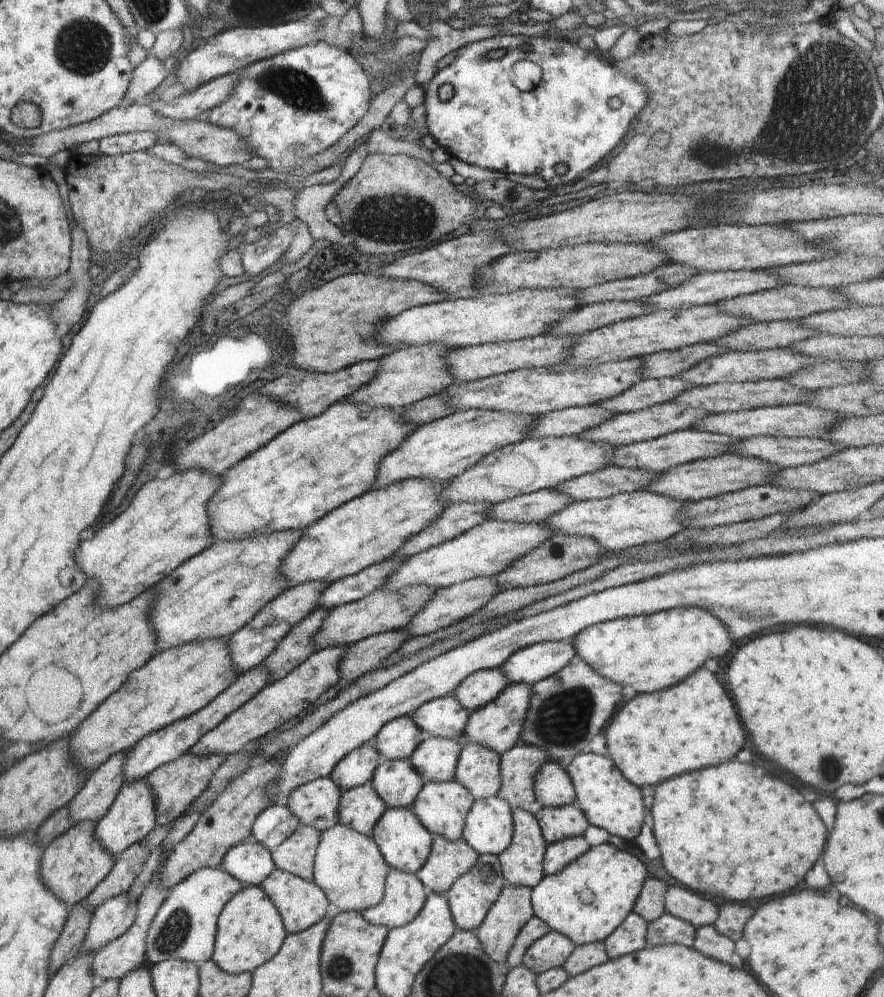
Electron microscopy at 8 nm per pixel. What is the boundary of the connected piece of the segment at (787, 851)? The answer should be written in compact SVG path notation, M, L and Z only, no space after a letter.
M730 760L730 762L720 764L720 766L714 766L714 768L702 768L698 772L688 772L688 774L676 776L676 778L669 778L656 786L654 802L650 811L654 820L654 837L662 854L662 864L668 874L675 878L677 882L680 882L680 884L684 884L692 892L698 894L706 894L708 892L709 894L712 893L716 894L716 896L722 896L725 900L732 902L754 902L754 900L762 900L762 898L786 894L792 888L796 888L800 882L804 882L806 872L820 858L822 848L826 844L826 838L824 838L826 836L826 828L824 828L820 816L816 814L814 806L810 802L806 802L804 796L798 790L794 790L788 782L784 782L782 778L768 776L762 770L764 768L758 768L758 766L752 766L752 764L740 764L736 760Z

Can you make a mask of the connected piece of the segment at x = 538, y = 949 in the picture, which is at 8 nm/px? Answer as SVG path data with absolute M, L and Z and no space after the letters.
M551 930L528 948L520 965L530 968L537 976L552 968L562 967L575 946L567 936Z

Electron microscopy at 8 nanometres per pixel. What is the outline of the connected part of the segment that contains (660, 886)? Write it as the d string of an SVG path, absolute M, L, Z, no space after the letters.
M647 877L633 911L642 916L647 923L660 918L665 913L666 891L667 886L662 880Z

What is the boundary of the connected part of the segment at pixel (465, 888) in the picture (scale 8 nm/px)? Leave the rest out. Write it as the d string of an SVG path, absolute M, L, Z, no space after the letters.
M491 854L479 855L476 864L474 864L464 876L460 876L445 894L456 928L476 931L484 922L488 910L490 910L492 904L496 902L496 899L500 896L501 890L505 885L506 880L504 876L502 876L502 869L498 856Z

